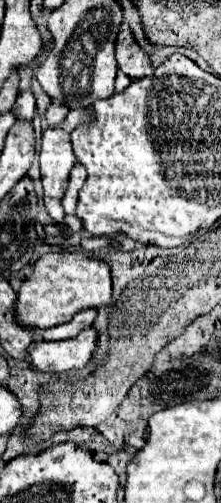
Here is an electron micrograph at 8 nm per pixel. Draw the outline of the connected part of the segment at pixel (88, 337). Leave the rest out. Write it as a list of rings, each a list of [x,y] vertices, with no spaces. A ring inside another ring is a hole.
[[[93,327],[65,341],[35,341],[27,351],[31,357],[31,369],[41,373],[63,373],[81,369],[91,359],[97,345],[97,333]]]

